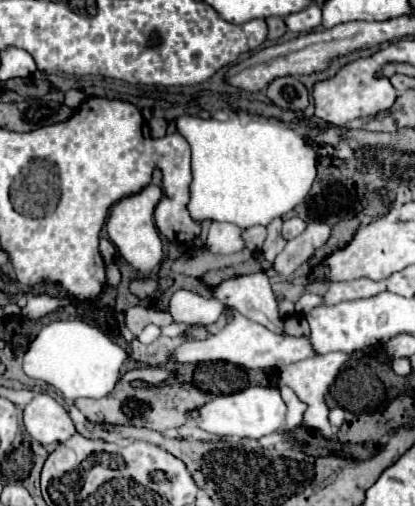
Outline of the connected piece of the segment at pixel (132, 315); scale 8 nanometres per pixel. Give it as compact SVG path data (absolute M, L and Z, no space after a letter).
M136 305L136 307L128 309L128 329L134 335L140 335L142 329L148 323L156 323L156 325L164 327L164 325L172 323L172 317L170 317L168 311L158 311L158 309L152 309L152 307L140 307L140 305Z

